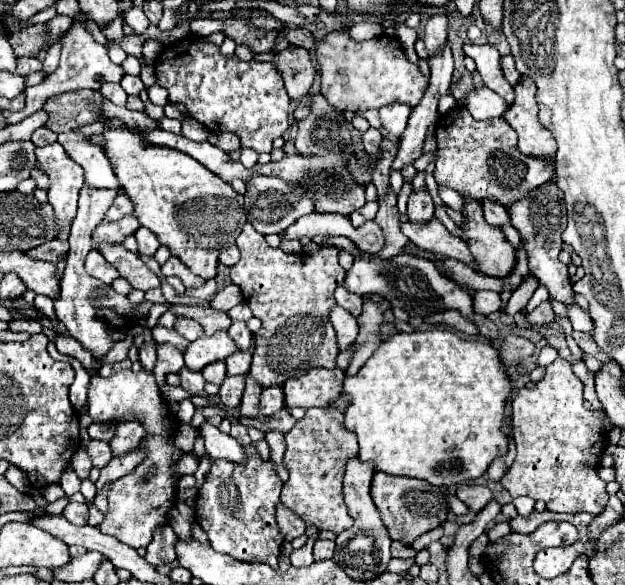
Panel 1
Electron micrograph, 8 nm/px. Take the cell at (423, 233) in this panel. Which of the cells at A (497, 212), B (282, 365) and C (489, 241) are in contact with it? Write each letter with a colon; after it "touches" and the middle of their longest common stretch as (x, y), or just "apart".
A: apart
B: apart
C: touches (469, 251)

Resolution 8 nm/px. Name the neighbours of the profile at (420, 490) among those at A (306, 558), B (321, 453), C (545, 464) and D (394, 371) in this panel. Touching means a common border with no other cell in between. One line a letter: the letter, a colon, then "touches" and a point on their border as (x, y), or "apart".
A: apart
B: apart
C: apart
D: touches (411, 477)

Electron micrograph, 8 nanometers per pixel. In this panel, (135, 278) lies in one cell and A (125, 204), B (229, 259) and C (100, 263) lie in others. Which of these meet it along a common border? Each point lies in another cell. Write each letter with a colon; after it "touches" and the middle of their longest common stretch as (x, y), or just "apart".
A: apart
B: apart
C: touches (110, 263)

